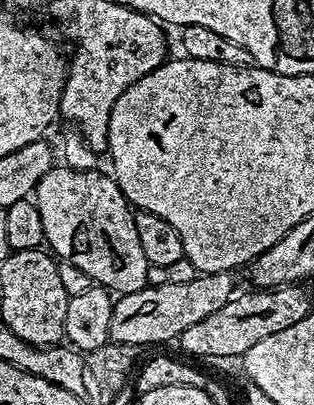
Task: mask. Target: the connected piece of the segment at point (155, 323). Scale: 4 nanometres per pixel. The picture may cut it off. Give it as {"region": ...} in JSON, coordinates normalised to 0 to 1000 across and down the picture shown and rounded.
{"region":[[[736,669],[669,679],[634,674],[621,694],[592,694],[583,704],[538,696],[532,704],[471,706],[430,723],[382,731],[360,753],[347,835],[357,844],[401,847],[439,862],[459,862],[471,847],[573,840],[580,822],[608,812],[608,802],[646,793],[646,783],[672,783],[672,773],[710,763],[710,753],[723,753],[745,736],[758,716],[755,684]]]}

